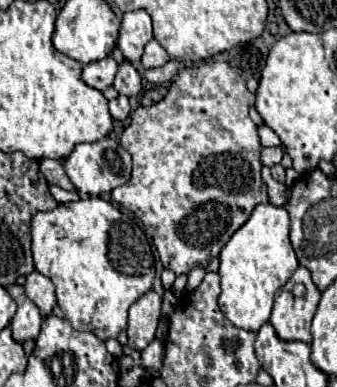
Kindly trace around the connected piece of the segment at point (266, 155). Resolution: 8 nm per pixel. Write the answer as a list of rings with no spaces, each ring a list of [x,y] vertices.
[[[262,148],[262,156],[260,156],[260,160],[262,160],[264,166],[272,168],[274,164],[278,164],[278,162],[282,160],[282,154],[284,154],[282,148]]]

